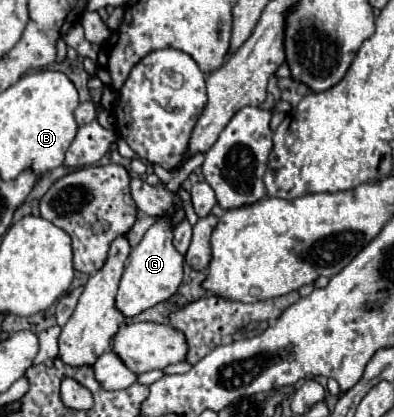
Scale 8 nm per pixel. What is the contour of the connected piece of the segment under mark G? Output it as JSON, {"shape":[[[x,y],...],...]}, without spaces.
{"shape":[[[163,217],[155,225],[151,225],[141,243],[133,247],[119,283],[117,309],[125,317],[139,315],[145,309],[167,301],[167,297],[171,297],[179,287],[181,279],[183,279],[183,255],[173,247],[171,217]]]}

